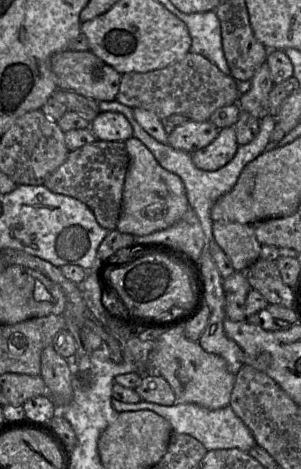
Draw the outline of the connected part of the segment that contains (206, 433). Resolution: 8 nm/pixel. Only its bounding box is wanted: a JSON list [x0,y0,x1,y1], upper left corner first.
[112,398,256,452]

